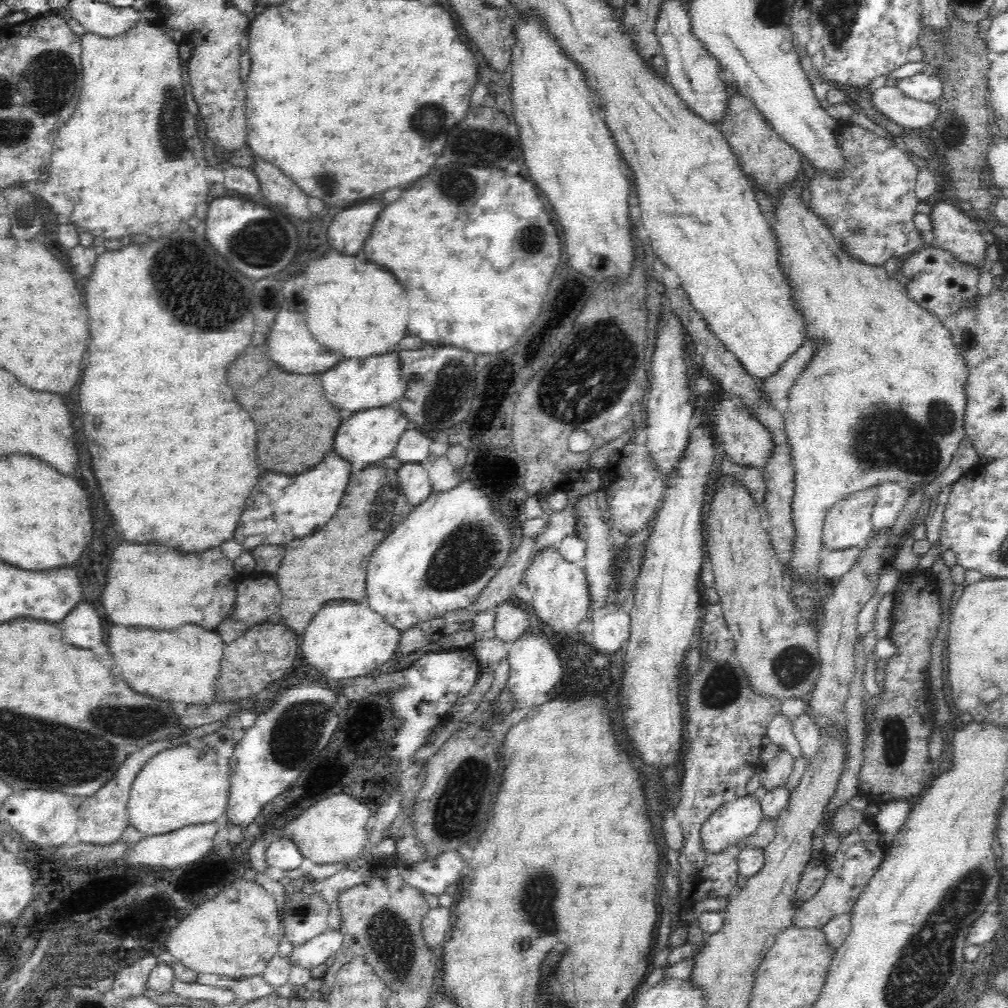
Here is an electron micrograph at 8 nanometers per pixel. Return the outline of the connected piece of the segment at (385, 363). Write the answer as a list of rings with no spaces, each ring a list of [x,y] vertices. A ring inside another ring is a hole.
[[[396,351],[364,359],[343,358],[342,362],[336,364],[336,368],[322,374],[322,384],[328,400],[332,400],[332,404],[336,404],[338,410],[348,410],[348,412],[396,405],[397,400],[404,396],[408,386],[407,379],[401,373]]]

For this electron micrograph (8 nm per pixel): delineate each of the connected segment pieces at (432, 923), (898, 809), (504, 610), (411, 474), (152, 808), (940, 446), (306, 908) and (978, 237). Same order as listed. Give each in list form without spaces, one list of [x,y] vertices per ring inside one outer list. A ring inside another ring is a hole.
[[[438,906],[430,909],[422,920],[423,937],[427,946],[438,948],[448,939],[454,921],[453,908]]]
[[[890,800],[886,804],[878,805],[878,814],[872,817],[876,829],[880,831],[882,846],[888,851],[893,838],[898,834],[910,810],[908,800]]]
[[[510,600],[496,606],[493,629],[498,640],[506,645],[511,645],[516,640],[522,639],[522,636],[536,632],[528,618],[528,613],[520,606],[515,606]]]
[[[402,463],[396,471],[397,482],[400,483],[401,491],[404,492],[405,498],[408,499],[413,508],[433,493],[428,471],[420,463]]]
[[[178,746],[160,752],[154,756],[142,772],[136,776],[132,784],[128,804],[129,823],[144,836],[168,834],[190,825],[208,824],[222,816],[228,804],[229,790],[231,787],[231,773],[228,766],[229,760],[220,758],[212,748],[196,748],[195,746]]]
[[[798,182],[792,189],[789,189],[774,205],[773,230],[778,237],[780,245],[780,261],[784,265],[784,271],[795,289],[795,300],[800,307],[804,319],[806,319],[806,336],[812,335],[818,340],[824,339],[824,344],[820,344],[818,352],[814,354],[812,362],[806,366],[806,370],[796,378],[794,386],[790,388],[788,394],[788,410],[784,412],[784,426],[788,443],[791,447],[792,467],[796,477],[796,488],[794,490],[794,504],[792,504],[792,515],[794,515],[794,525],[798,531],[796,538],[796,548],[794,548],[794,558],[792,567],[800,575],[820,574],[818,570],[819,562],[825,553],[821,548],[821,532],[824,522],[825,512],[842,500],[846,495],[870,488],[879,482],[886,481],[907,481],[912,484],[932,484],[936,476],[940,476],[954,458],[954,454],[959,450],[960,442],[966,437],[964,430],[964,416],[966,410],[966,382],[968,382],[968,368],[966,359],[962,357],[960,349],[956,348],[952,342],[952,331],[944,326],[943,320],[937,317],[928,309],[922,308],[915,301],[912,301],[904,288],[893,277],[890,277],[885,269],[880,266],[868,266],[857,260],[850,260],[843,252],[840,252],[841,244],[830,234],[830,231],[820,223],[820,219],[806,207],[802,201],[804,184]]]
[[[315,887],[311,893],[305,893],[304,891],[296,893],[289,892],[287,901],[280,907],[279,915],[281,917],[280,921],[282,922],[282,935],[285,936],[284,939],[288,940],[293,946],[308,942],[308,940],[315,936],[320,936],[322,932],[329,928],[327,922],[329,906],[326,906],[326,904],[321,901],[320,892],[321,890]]]
[[[938,202],[930,212],[933,227],[933,244],[947,250],[962,264],[982,272],[988,244],[982,237],[982,224],[972,221],[958,207]]]

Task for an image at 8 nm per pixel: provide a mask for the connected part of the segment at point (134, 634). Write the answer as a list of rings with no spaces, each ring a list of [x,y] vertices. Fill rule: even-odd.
[[[184,624],[178,630],[152,628],[124,628],[112,626],[108,630],[108,652],[120,670],[124,682],[138,694],[164,698],[172,702],[212,704],[215,678],[220,671],[224,643],[218,634],[206,632],[198,624]]]

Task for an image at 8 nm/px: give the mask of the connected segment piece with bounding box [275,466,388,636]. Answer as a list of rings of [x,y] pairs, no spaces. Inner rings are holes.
[[[368,467],[353,472],[349,476],[348,488],[340,502],[340,510],[332,520],[312,536],[294,540],[284,552],[280,570],[275,581],[281,592],[278,613],[282,616],[284,627],[300,636],[308,626],[308,620],[324,608],[330,600],[360,600],[364,598],[366,588],[366,566],[372,556],[372,550],[384,540],[380,532],[370,530],[370,510],[376,500],[378,490],[386,480],[386,471],[381,467]]]

